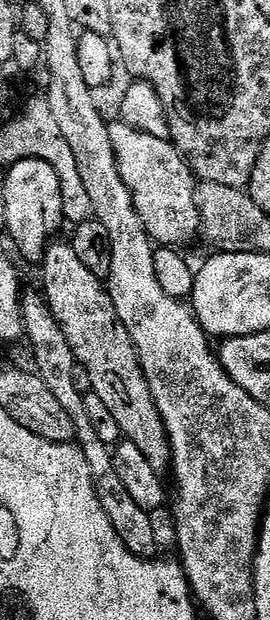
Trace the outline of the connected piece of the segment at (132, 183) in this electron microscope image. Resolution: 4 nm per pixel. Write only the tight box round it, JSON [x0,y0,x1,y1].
[110,122,202,246]

